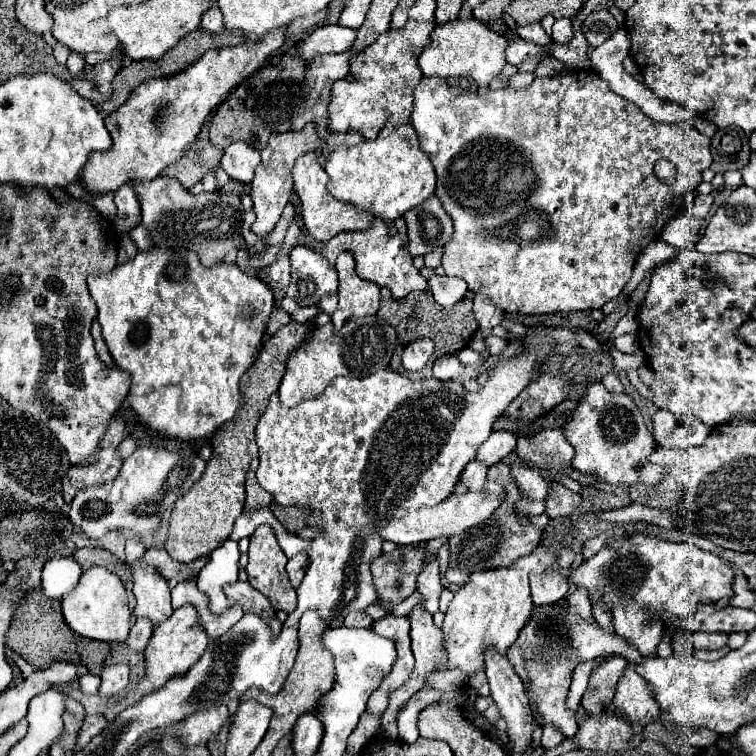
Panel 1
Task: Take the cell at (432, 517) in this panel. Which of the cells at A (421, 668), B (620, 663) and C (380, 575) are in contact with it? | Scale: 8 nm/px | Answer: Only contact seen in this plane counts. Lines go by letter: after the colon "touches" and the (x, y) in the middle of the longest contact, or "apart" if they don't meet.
A: apart
B: apart
C: touches (406, 547)

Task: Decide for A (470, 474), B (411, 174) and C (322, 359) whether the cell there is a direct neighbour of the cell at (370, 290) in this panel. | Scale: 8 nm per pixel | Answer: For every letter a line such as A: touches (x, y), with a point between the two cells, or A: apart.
A: apart
B: apart
C: touches (349, 319)

